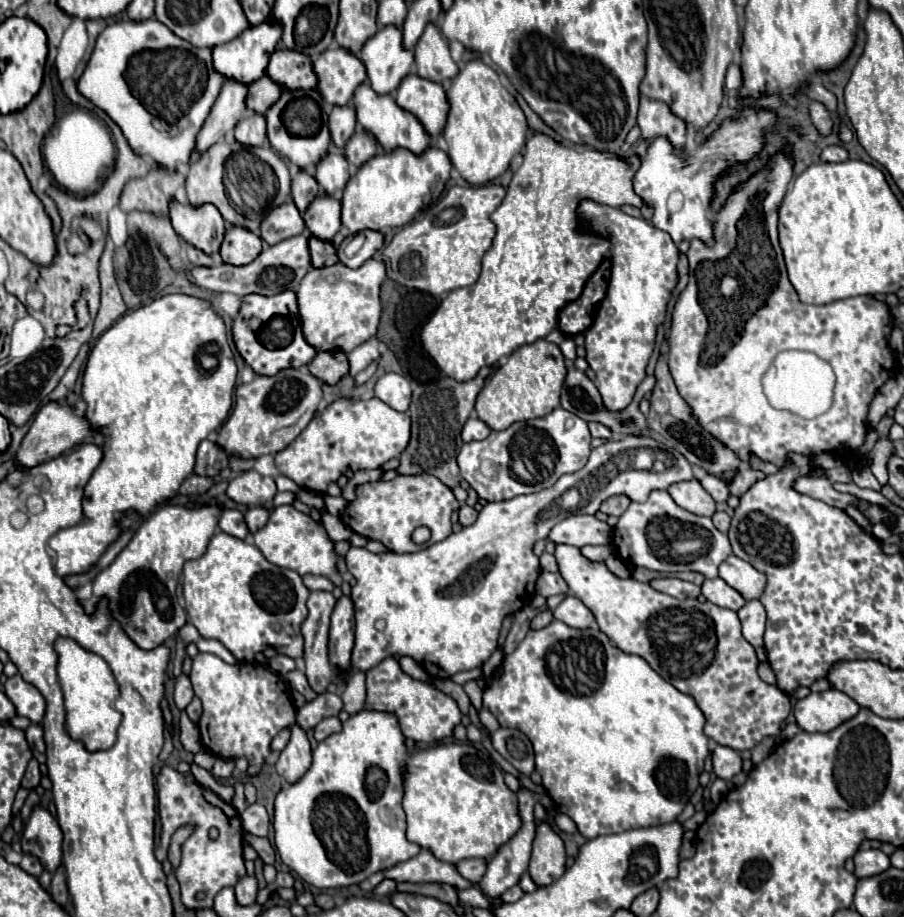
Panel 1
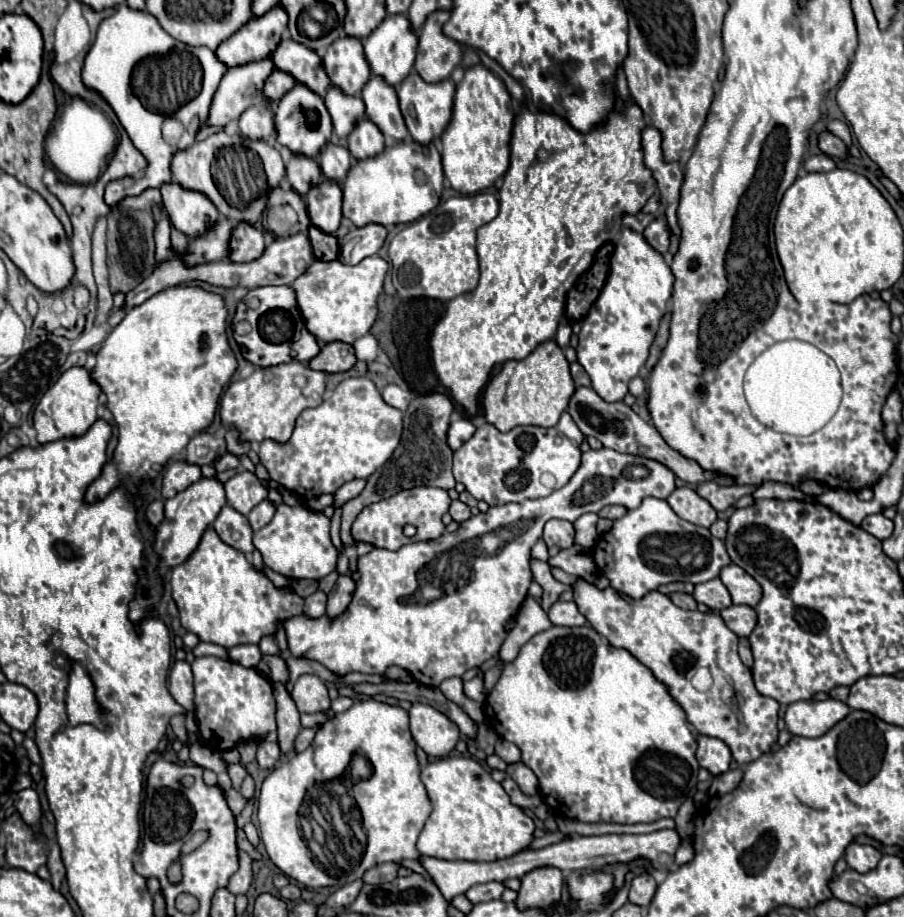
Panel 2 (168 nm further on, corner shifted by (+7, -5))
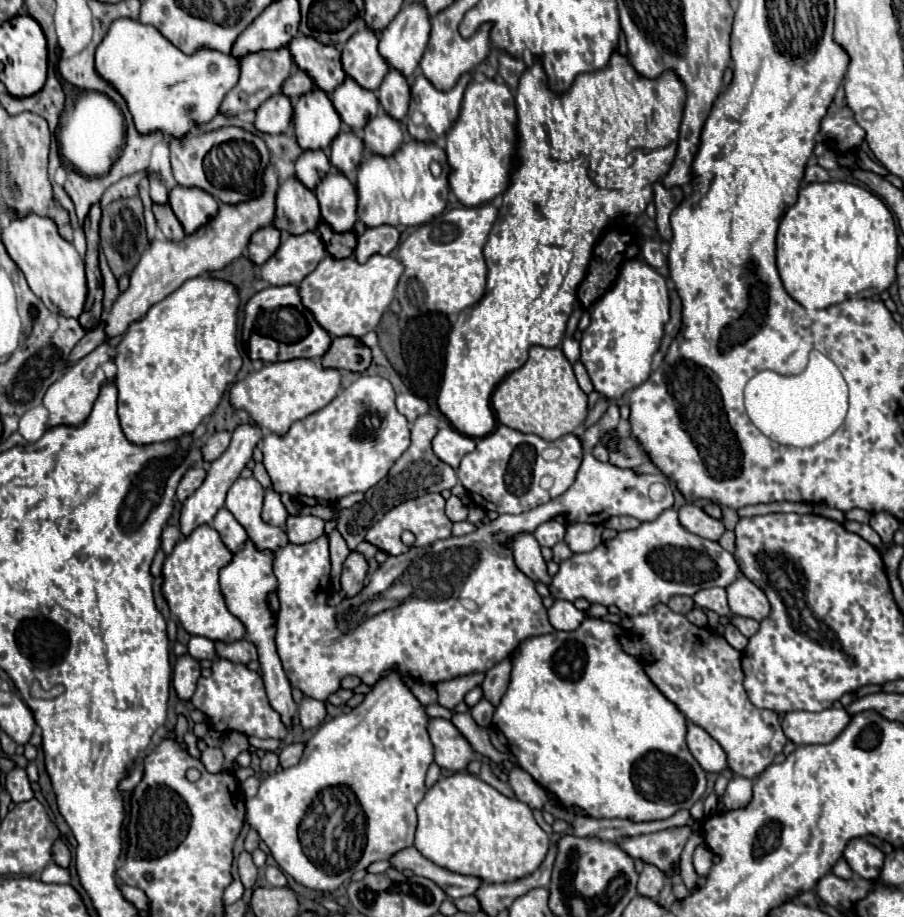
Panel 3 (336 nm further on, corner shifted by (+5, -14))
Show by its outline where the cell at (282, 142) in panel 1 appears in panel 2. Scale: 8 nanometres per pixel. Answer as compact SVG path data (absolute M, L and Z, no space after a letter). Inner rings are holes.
M294 85L278 103L274 111L274 125L276 125L276 141L284 147L288 147L294 155L304 155L310 159L316 159L324 145L330 141L332 135L332 121L328 119L328 111L324 107L324 101L320 95L308 91L304 85ZM306 113L316 115L316 125L306 123Z

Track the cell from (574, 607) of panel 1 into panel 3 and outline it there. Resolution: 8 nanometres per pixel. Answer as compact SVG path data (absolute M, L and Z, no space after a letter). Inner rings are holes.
M556 600L548 610L548 618L556 630L574 630L578 624L582 624L584 612L568 600Z

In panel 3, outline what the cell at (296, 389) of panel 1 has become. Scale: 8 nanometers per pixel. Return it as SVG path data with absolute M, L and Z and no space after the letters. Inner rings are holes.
M294 358L266 364L262 370L248 374L230 390L230 402L236 410L248 410L250 420L270 432L286 432L290 424L324 408L340 390L340 370L324 368L320 358Z

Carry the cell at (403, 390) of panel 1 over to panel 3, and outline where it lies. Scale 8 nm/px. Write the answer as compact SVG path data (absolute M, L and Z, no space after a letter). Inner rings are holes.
M400 394L396 398L396 406L398 406L398 412L408 418L408 422L414 422L418 416L426 414L430 408L430 404L424 398L418 398L414 394Z

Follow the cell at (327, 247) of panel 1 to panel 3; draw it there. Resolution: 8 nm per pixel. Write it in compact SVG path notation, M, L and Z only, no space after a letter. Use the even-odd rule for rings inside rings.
M320 222L318 230L320 230L320 236L322 236L330 256L348 258L354 254L354 248L356 248L356 232L354 230L334 232L326 222Z

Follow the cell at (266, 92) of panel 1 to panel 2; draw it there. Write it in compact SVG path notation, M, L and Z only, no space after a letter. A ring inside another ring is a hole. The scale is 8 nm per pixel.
M272 71L270 77L266 79L264 83L264 89L262 89L262 95L272 103L276 105L292 87L296 85L296 81L290 77L290 75L284 75L284 71Z

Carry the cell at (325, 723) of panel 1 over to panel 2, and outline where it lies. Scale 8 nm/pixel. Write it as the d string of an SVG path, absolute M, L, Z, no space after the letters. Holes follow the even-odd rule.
M302 729L298 733L298 737L296 737L296 751L308 749L310 743L312 743L312 739L314 739L314 735L316 735L316 729Z

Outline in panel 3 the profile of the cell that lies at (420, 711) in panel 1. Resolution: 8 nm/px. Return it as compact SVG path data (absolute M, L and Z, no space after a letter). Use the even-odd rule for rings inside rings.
M432 718L428 724L428 734L436 748L434 762L440 768L462 772L466 770L468 762L476 760L478 754L470 746L470 742L460 734L460 730L444 718Z

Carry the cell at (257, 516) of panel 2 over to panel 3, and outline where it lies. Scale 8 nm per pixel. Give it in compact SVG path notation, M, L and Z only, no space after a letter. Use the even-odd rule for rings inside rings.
M274 488L266 490L264 496L264 510L262 510L262 520L270 526L284 526L288 518L288 512L280 500L280 494Z

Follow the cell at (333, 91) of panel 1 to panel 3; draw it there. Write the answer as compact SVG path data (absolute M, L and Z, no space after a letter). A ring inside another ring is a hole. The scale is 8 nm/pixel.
M368 26L356 32L342 46L342 64L350 78L358 80L358 84L370 90L376 90L390 70L390 66L378 52L378 36Z

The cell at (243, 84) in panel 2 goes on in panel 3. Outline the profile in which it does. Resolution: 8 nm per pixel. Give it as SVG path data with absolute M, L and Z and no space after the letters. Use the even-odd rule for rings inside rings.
M278 48L274 52L252 52L252 54L246 54L240 62L240 80L238 84L224 96L222 100L222 106L220 106L220 112L224 114L242 114L246 110L256 110L266 98L282 92L282 84L284 80L294 72L296 64L292 60L292 54L286 48Z

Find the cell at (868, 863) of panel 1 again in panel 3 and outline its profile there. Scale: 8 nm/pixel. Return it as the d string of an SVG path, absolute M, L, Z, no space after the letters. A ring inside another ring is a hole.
M852 838L846 844L844 858L848 860L850 868L866 880L876 879L884 864L884 853L862 838Z

